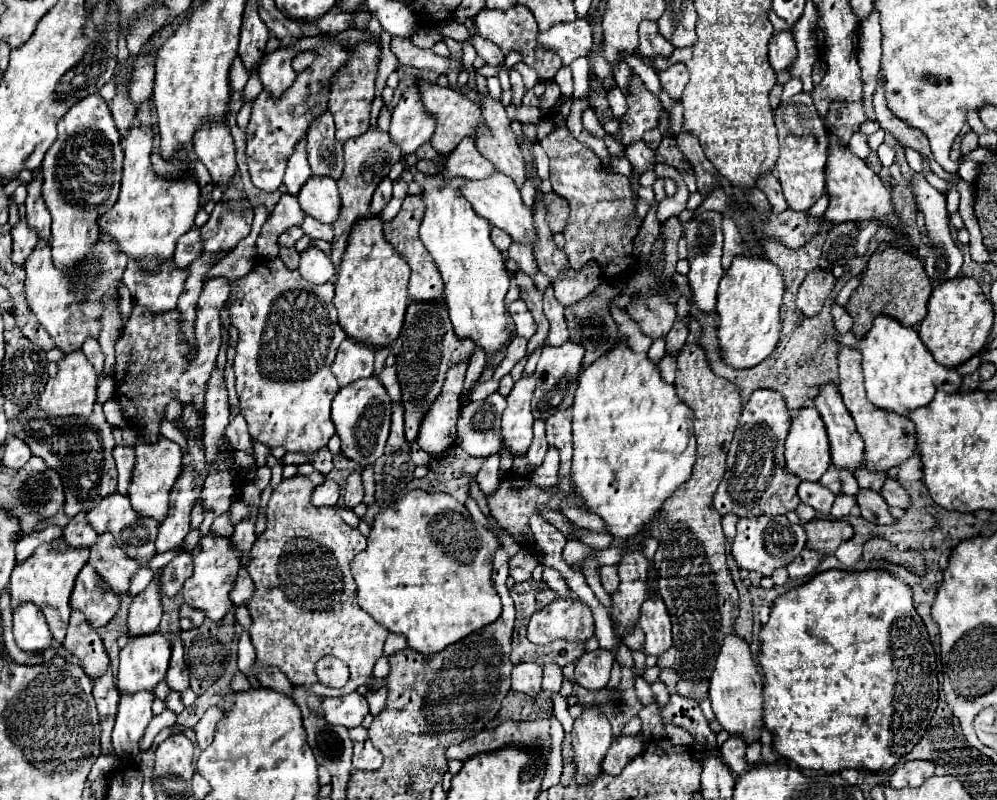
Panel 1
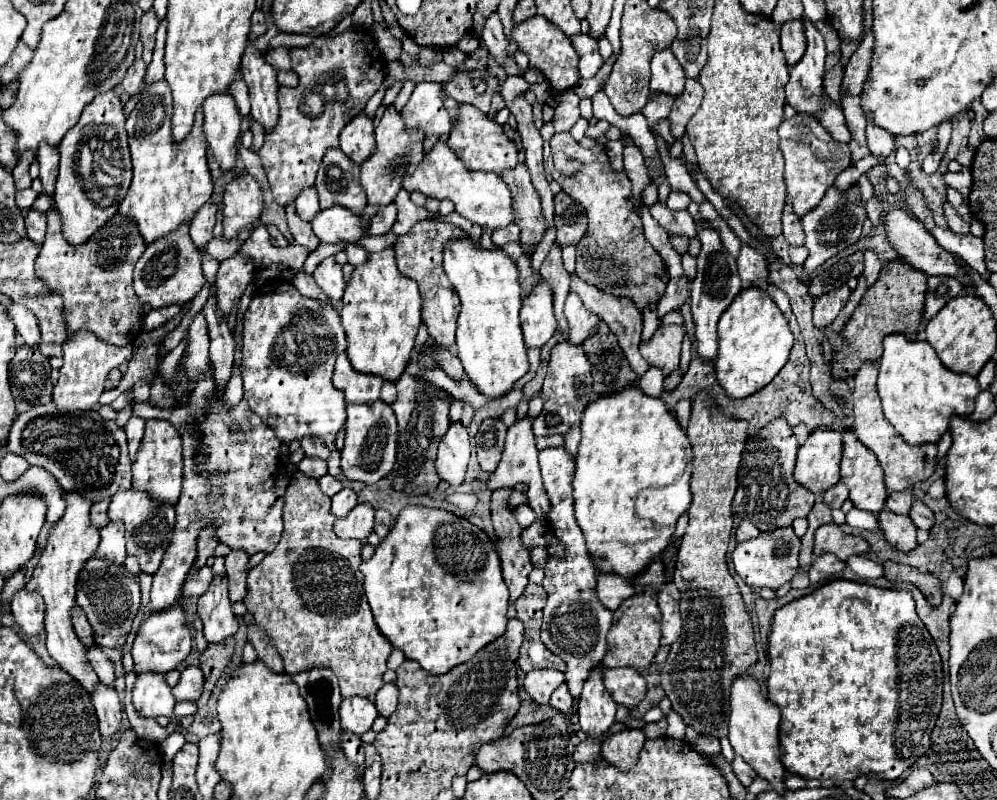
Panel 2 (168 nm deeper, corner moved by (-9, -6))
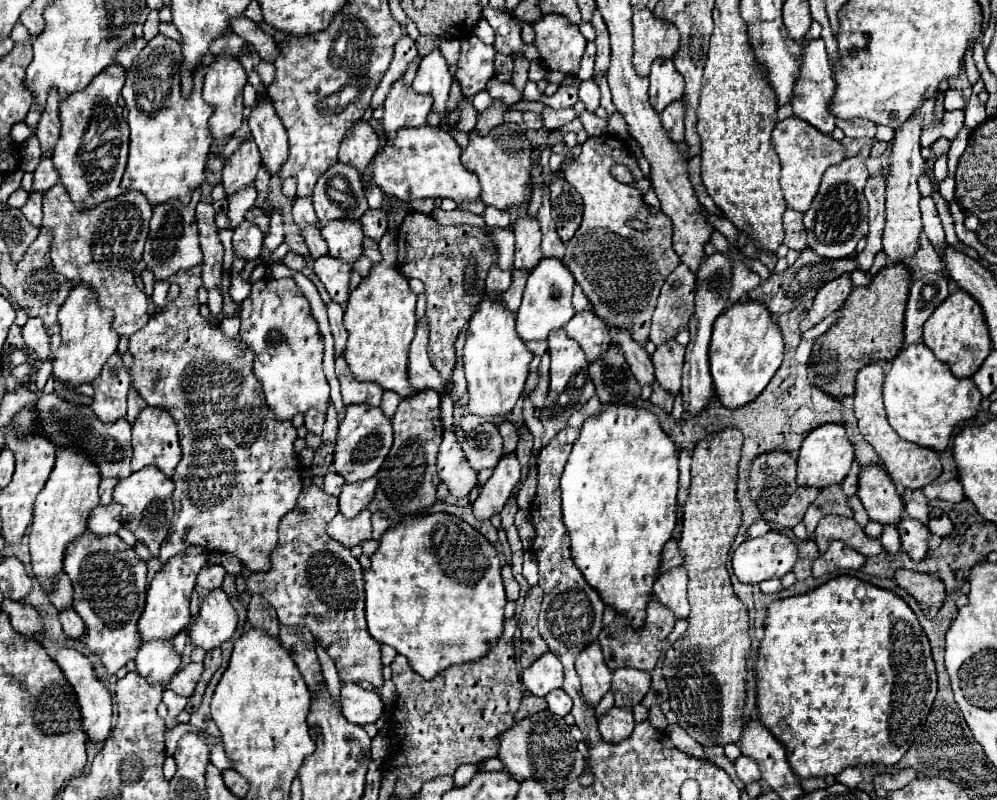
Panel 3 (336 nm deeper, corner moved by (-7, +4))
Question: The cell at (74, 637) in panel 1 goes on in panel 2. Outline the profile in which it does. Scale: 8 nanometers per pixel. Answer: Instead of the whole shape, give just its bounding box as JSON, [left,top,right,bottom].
[73,606,95,648]

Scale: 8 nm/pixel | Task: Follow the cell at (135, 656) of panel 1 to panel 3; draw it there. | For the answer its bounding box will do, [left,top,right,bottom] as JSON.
[139,546,207,640]

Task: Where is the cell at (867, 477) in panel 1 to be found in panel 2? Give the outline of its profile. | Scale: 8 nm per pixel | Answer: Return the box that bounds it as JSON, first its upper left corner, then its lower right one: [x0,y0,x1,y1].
[885,490,913,514]

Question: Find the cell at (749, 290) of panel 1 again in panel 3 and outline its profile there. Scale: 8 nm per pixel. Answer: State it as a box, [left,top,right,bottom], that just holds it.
[709,302,783,408]

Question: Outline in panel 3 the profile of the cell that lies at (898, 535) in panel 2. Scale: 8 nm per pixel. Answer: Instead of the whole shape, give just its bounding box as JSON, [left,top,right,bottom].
[899,518,931,562]

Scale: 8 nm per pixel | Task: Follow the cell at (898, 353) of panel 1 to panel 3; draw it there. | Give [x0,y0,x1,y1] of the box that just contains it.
[883,344,981,452]

